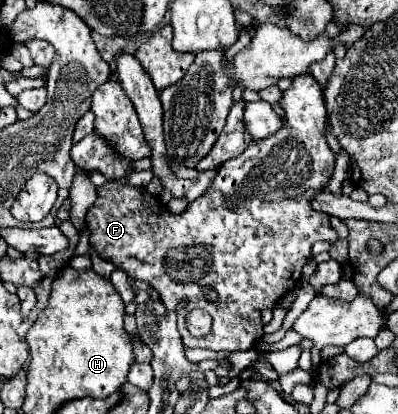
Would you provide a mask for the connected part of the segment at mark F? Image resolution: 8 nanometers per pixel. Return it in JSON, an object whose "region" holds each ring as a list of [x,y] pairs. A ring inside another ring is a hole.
{"region":[[[298,75],[290,89],[284,91],[280,99],[286,123],[276,135],[252,141],[242,155],[226,161],[218,167],[214,183],[186,207],[180,215],[170,215],[164,205],[160,205],[154,195],[144,191],[144,187],[130,187],[120,181],[106,183],[98,187],[98,199],[86,213],[86,225],[90,227],[90,243],[94,251],[124,269],[134,279],[150,283],[158,293],[166,309],[178,315],[178,331],[182,335],[184,347],[202,347],[212,351],[248,351],[254,341],[262,339],[262,317],[260,313],[274,307],[282,295],[292,291],[302,277],[302,267],[312,257],[312,245],[316,241],[336,241],[338,233],[330,227],[330,215],[314,211],[310,199],[314,191],[324,191],[334,173],[334,153],[326,143],[326,107],[320,85],[312,75]],[[212,285],[220,299],[218,303],[204,301],[202,287]],[[186,297],[190,303],[186,309],[178,309],[178,301]],[[192,309],[206,309],[212,315],[212,329],[206,337],[192,337],[186,329],[186,313]]]}

